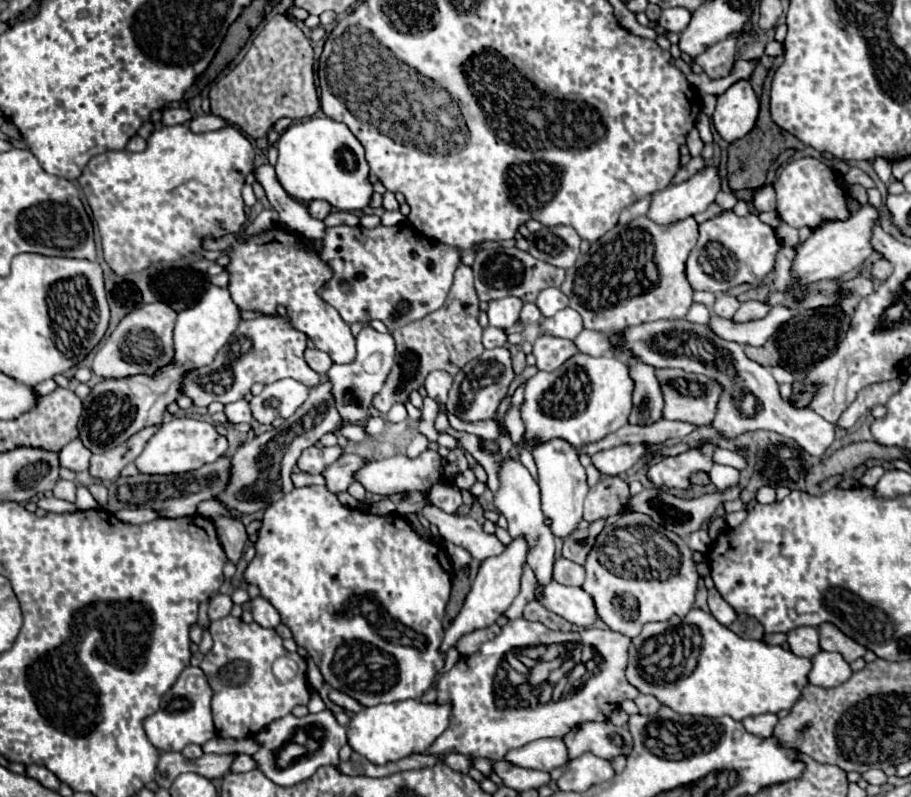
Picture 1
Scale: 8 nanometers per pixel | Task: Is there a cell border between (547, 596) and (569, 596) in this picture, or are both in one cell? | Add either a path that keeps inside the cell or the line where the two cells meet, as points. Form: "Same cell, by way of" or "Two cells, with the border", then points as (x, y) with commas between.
Same cell, by way of (558, 594)

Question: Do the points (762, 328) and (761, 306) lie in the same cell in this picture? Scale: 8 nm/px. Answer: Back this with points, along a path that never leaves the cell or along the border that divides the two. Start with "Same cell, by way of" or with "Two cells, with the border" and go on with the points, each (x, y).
Two cells, with the border (732, 318), (732, 320), (737, 323), (756, 321), (757, 319), (764, 319), (771, 312), (773, 306)

